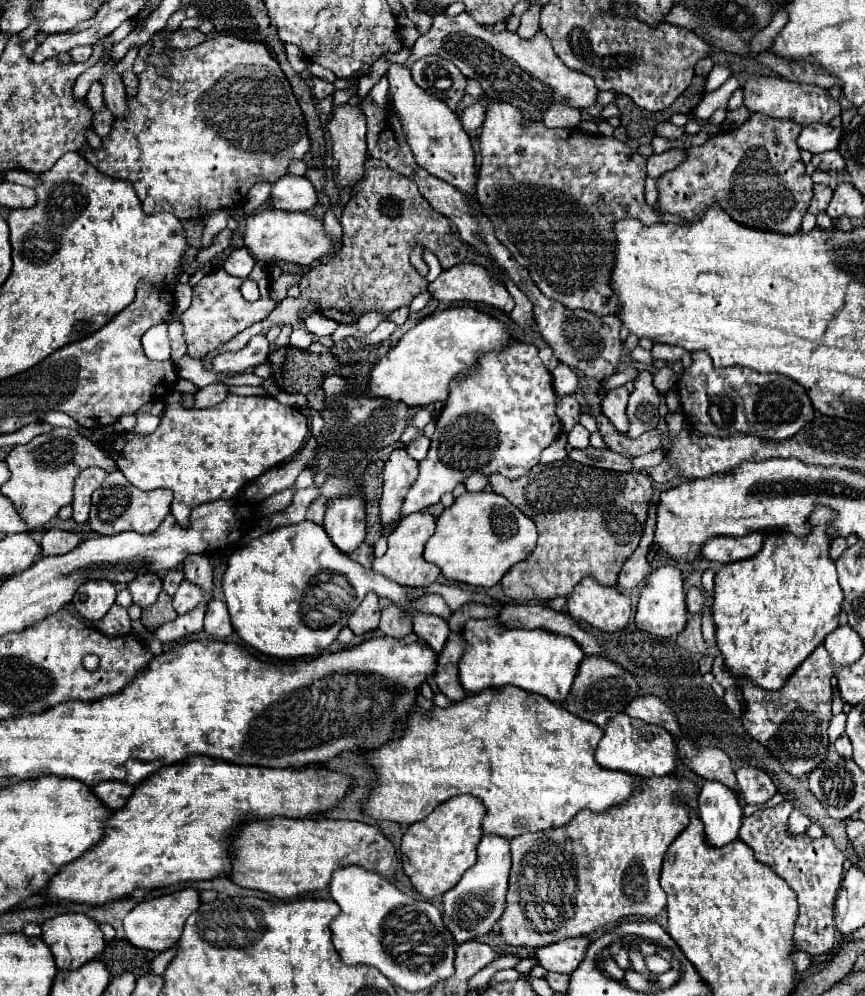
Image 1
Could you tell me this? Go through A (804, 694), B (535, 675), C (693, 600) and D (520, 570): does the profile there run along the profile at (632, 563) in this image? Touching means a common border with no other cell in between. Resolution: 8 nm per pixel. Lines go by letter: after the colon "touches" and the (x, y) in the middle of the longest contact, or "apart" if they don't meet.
A: apart
B: apart
C: apart
D: touches (632, 553)

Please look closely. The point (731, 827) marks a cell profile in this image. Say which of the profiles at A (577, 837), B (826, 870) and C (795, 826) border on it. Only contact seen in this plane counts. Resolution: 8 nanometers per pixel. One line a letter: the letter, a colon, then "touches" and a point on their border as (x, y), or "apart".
A: touches (697, 803)
B: touches (739, 827)
C: apart

